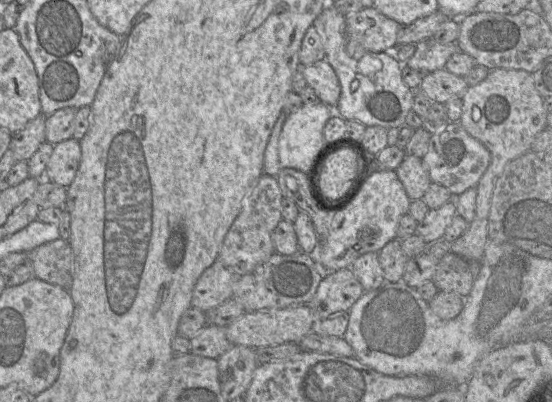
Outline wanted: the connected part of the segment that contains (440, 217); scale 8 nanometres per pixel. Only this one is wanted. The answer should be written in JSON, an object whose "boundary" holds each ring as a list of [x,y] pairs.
{"boundary":[[[451,200],[437,209],[430,209],[424,219],[418,223],[416,234],[429,246],[444,237],[447,227],[456,214],[455,200]]]}

